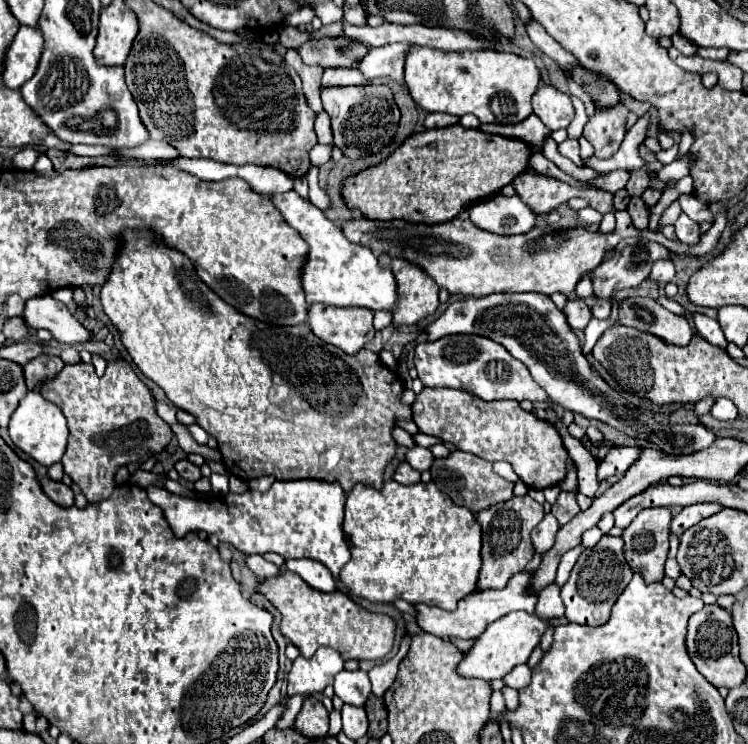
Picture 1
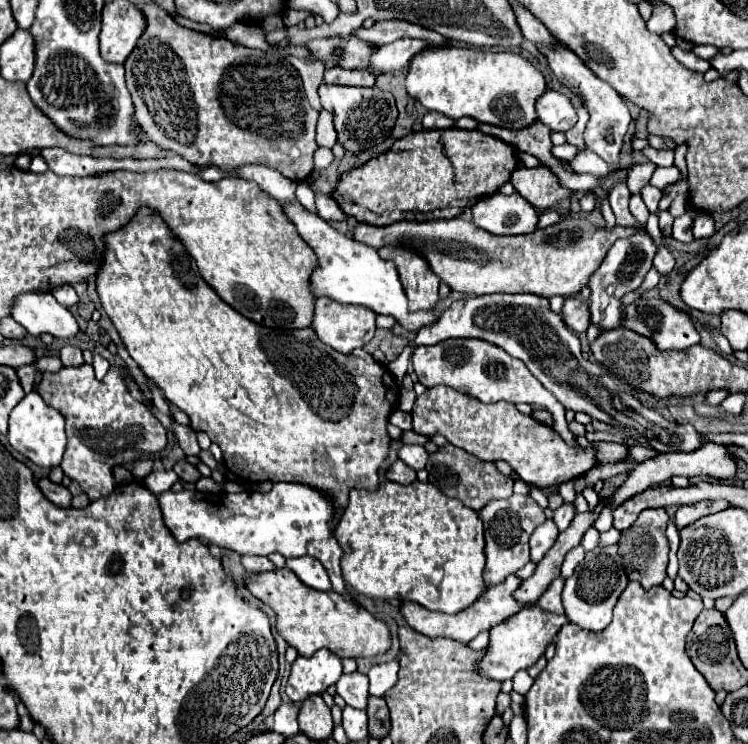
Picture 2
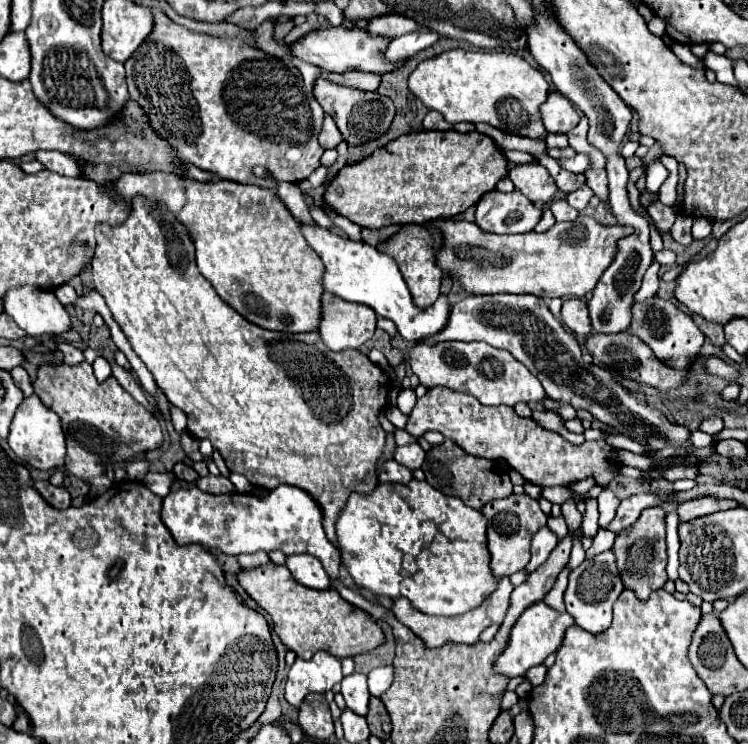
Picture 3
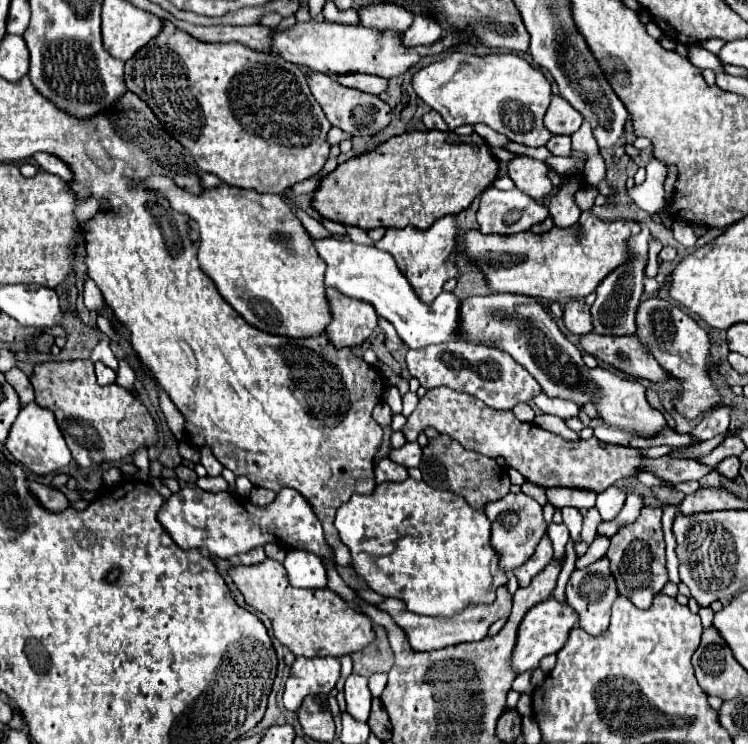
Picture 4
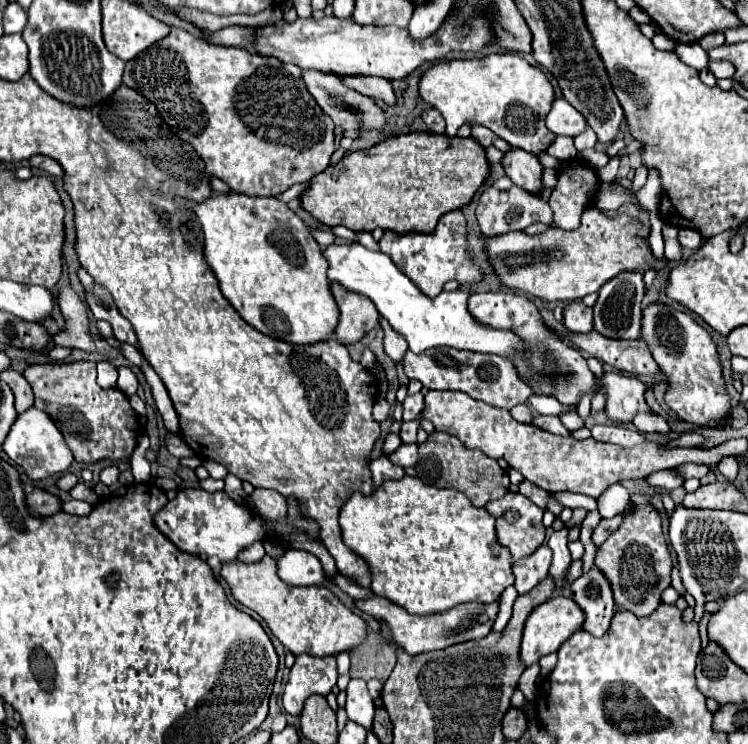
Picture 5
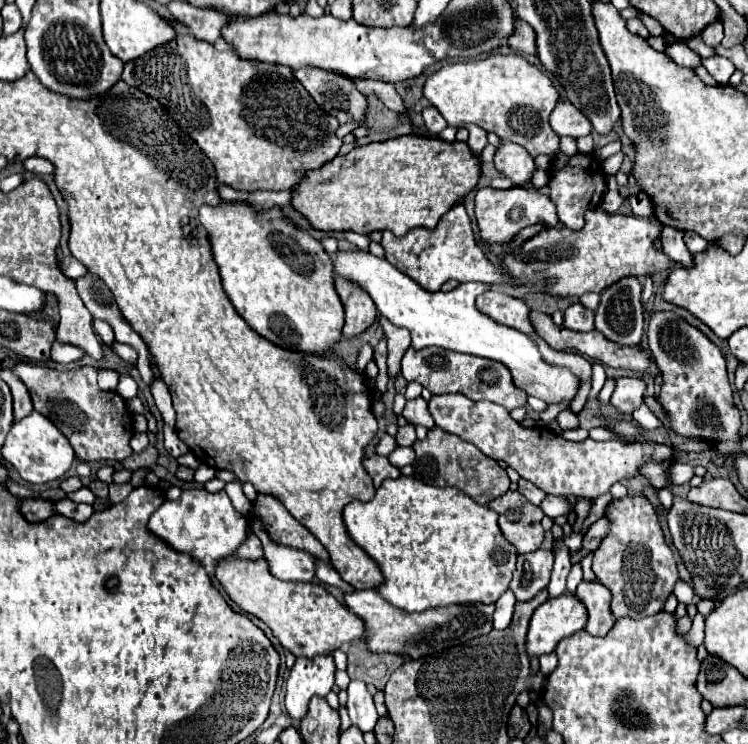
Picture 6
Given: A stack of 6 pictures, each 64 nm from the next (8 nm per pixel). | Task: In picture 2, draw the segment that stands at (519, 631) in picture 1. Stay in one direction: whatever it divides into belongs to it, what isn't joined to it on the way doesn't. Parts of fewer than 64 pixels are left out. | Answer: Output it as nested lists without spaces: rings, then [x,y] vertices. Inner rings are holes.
[[[538,604],[522,608],[518,614],[510,616],[508,620],[504,620],[502,624],[498,624],[496,628],[490,630],[488,652],[480,660],[478,672],[492,678],[492,680],[502,682],[502,680],[510,680],[520,670],[512,678],[512,682],[514,682],[514,692],[524,696],[524,692],[528,692],[534,684],[534,680],[528,676],[526,668],[530,668],[540,656],[544,656],[548,644],[552,644],[556,640],[556,634],[564,624],[568,624],[568,618],[564,614],[562,616],[560,614],[550,614],[550,612],[542,610]]]

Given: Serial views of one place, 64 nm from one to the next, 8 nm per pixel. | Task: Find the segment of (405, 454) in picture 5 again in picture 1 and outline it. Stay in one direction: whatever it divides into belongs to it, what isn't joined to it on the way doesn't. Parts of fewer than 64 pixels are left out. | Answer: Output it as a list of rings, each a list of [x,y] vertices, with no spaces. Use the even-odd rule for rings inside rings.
[[[412,446],[412,448],[408,448],[408,452],[406,452],[406,462],[408,462],[412,468],[416,468],[418,472],[428,470],[430,464],[432,464],[432,460],[434,460],[434,456],[430,454],[428,448]]]

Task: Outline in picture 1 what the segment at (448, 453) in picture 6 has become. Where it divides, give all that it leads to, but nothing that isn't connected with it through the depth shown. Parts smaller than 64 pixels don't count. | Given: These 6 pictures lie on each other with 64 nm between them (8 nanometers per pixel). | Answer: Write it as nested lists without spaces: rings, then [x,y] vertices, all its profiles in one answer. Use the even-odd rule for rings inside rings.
[[[450,450],[450,454],[446,458],[436,458],[430,466],[430,474],[432,474],[432,482],[440,488],[440,492],[448,494],[456,504],[466,506],[474,514],[496,502],[504,502],[504,500],[512,498],[512,486],[514,486],[512,482],[500,478],[492,470],[490,462],[486,462],[474,454],[462,452],[462,450]]]

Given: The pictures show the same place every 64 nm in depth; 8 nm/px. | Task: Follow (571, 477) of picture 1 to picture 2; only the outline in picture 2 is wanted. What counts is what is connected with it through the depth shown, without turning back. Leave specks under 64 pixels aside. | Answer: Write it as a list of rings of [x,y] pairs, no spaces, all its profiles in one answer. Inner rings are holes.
[[[569,480],[559,485],[559,493],[563,498],[564,503],[573,504],[576,499],[576,492],[574,490],[574,480]]]

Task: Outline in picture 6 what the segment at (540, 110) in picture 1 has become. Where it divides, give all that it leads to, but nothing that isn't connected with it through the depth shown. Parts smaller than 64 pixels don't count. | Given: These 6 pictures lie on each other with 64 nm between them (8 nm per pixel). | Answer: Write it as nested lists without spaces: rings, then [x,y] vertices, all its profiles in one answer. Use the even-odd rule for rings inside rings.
[[[558,102],[550,116],[550,124],[558,136],[582,138],[592,132],[590,120],[584,114],[580,114],[580,110],[570,102]]]

